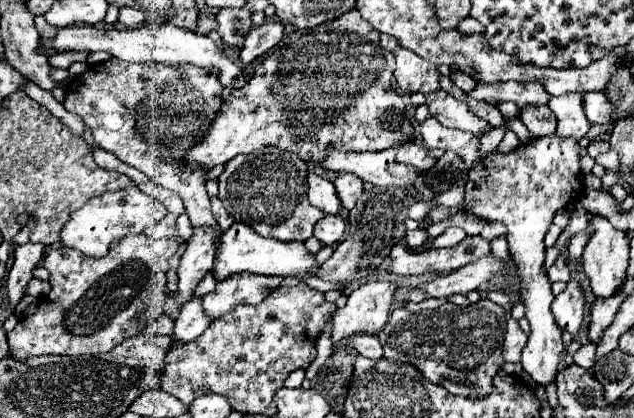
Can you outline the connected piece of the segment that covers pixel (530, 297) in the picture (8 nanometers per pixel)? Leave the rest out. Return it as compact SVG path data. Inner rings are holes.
M430 117L420 125L422 139L426 147L454 151L460 155L470 171L464 185L464 199L458 207L438 207L430 213L428 223L450 219L456 213L470 213L484 221L502 221L508 227L508 247L514 263L518 265L522 299L526 303L526 319L530 323L530 337L522 351L522 367L532 377L536 385L548 387L558 373L560 361L564 357L562 331L554 323L550 303L554 295L550 291L550 281L542 271L544 263L544 235L552 223L558 209L582 197L584 189L580 181L580 143L574 139L562 141L556 135L538 137L510 153L500 153L498 149L490 153L480 153L480 135L470 131L450 129Z

